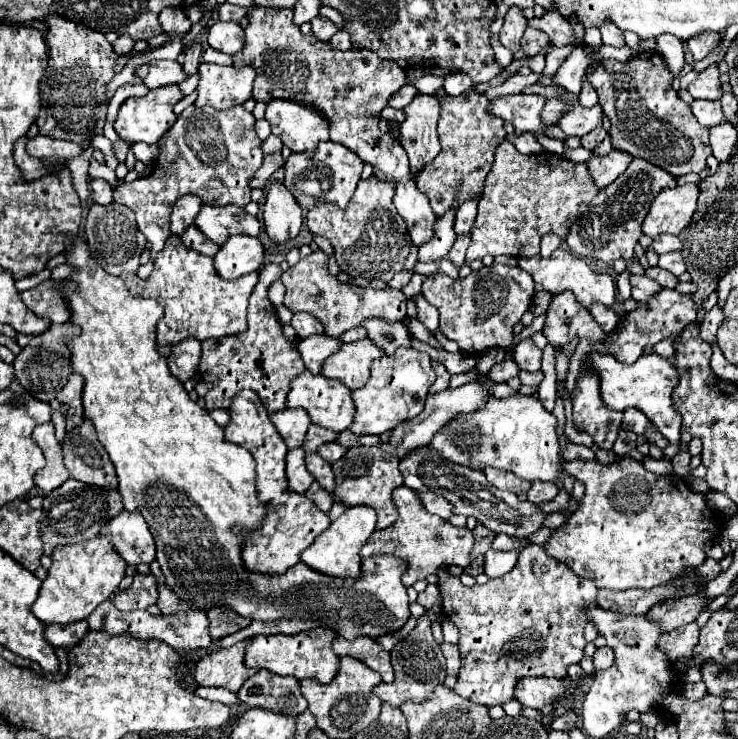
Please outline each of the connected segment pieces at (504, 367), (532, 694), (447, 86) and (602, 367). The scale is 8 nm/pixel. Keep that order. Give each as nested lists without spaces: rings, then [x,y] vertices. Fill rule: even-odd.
[[[501,361],[501,363],[497,363],[497,365],[491,367],[491,371],[487,373],[487,377],[491,381],[495,381],[495,383],[505,383],[507,379],[515,377],[517,373],[519,373],[519,367],[517,367],[515,361]]]
[[[537,677],[537,679],[521,679],[521,683],[517,683],[515,699],[521,705],[539,709],[545,703],[553,703],[563,693],[565,693],[565,687],[561,679]]]
[[[458,72],[448,75],[444,81],[443,89],[448,95],[459,96],[473,88],[474,84],[468,75]]]
[[[657,353],[641,355],[635,363],[619,363],[611,355],[587,355],[585,367],[591,367],[601,375],[601,397],[609,409],[625,411],[627,407],[637,407],[647,415],[647,419],[667,437],[669,445],[663,450],[664,459],[671,460],[679,451],[681,439],[681,415],[675,411],[673,389],[679,383],[679,373],[669,359],[663,359]]]

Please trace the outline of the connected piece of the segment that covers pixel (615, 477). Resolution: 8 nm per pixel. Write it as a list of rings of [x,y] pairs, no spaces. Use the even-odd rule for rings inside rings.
[[[623,459],[615,465],[599,465],[597,461],[567,461],[561,467],[567,475],[585,485],[585,495],[579,509],[559,527],[551,531],[545,543],[545,553],[565,563],[579,577],[593,581],[597,587],[625,591],[625,589],[649,589],[661,583],[669,583],[685,567],[697,567],[707,557],[703,543],[719,537],[721,523],[713,521],[715,515],[707,507],[705,495],[699,495],[687,487],[685,481],[665,475],[649,473],[639,461]]]

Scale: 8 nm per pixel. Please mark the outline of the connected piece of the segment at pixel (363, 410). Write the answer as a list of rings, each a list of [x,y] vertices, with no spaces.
[[[399,347],[393,355],[383,355],[373,361],[371,377],[365,387],[353,391],[355,419],[349,431],[355,435],[381,435],[391,431],[397,423],[417,417],[423,411],[425,397],[431,383],[435,381],[435,371],[427,353],[415,351],[411,347]]]

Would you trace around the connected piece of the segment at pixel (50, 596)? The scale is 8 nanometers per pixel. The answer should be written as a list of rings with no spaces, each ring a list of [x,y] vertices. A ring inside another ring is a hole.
[[[95,537],[91,541],[61,545],[53,549],[53,565],[47,571],[47,579],[41,583],[41,591],[31,611],[41,623],[75,623],[87,619],[97,605],[113,595],[125,577],[127,563],[117,555],[109,537]]]

